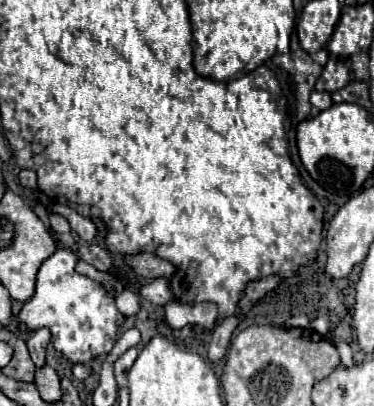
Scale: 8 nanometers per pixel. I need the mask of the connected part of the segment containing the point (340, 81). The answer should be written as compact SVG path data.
M329 59L323 73L321 73L321 77L317 79L315 89L335 93L335 91L343 89L347 83L349 83L349 65L345 61Z

